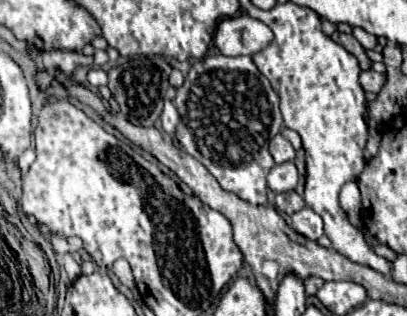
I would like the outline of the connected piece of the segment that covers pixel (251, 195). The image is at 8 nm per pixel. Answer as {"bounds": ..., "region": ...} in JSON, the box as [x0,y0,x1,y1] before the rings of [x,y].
{"bounds":[174,55,282,205],"region":[[[206,55],[204,59],[192,63],[192,69],[184,85],[176,91],[174,105],[180,113],[180,123],[176,139],[182,149],[198,159],[220,183],[222,189],[236,193],[240,199],[252,205],[266,205],[266,175],[276,165],[270,159],[268,137],[280,133],[282,115],[278,109],[278,95],[274,93],[270,81],[256,69],[252,57],[226,57],[226,55]]]}

